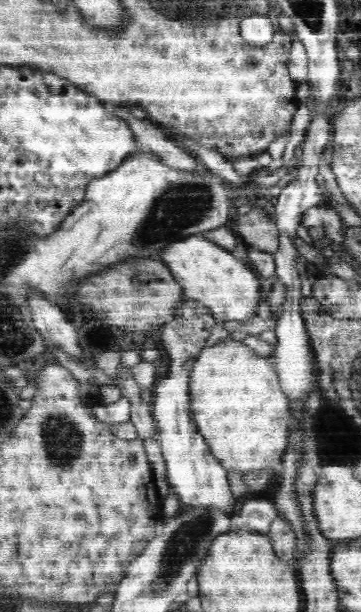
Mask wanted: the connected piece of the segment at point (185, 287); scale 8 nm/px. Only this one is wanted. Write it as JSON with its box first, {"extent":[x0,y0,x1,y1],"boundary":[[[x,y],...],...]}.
{"extent":[159,234,260,322],"boundary":[[[201,234],[192,235],[183,241],[170,244],[161,251],[159,261],[164,262],[174,276],[174,280],[182,287],[184,297],[201,303],[210,310],[210,314],[219,322],[223,321],[244,321],[248,317],[256,315],[258,305],[258,293],[260,293],[260,279],[252,269],[248,269],[240,258],[232,251],[219,247],[217,244],[208,242]]]}

